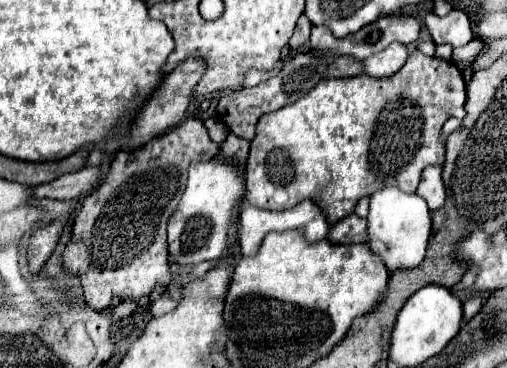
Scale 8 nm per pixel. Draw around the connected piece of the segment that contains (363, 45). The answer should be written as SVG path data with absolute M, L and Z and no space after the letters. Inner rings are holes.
M384 16L384 18L378 18L376 22L368 24L366 28L362 28L356 34L350 34L346 38L336 38L336 36L332 36L332 32L328 28L314 26L312 36L310 36L310 44L312 44L312 50L324 50L324 52L332 52L336 56L354 56L356 60L366 60L368 56L382 52L392 42L402 42L402 44L414 42L420 34L420 28L422 28L422 22L412 16Z

